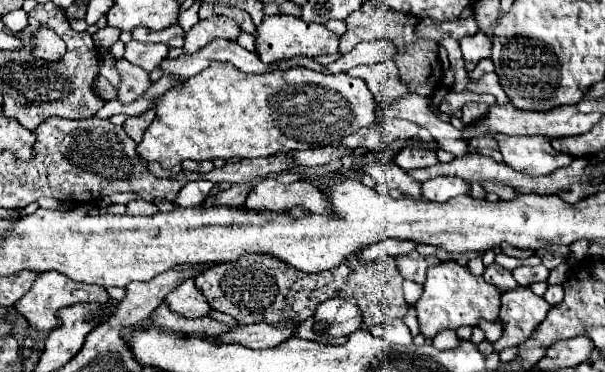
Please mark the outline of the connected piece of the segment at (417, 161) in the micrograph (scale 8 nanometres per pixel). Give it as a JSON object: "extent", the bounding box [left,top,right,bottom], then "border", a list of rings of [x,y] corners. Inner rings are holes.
{"extent":[394,145,438,171],"border":[[[412,145],[412,147],[406,147],[402,149],[394,161],[398,163],[400,169],[404,171],[410,171],[410,169],[418,169],[418,167],[430,167],[430,165],[436,165],[438,159],[436,159],[436,153],[432,153],[430,149],[426,149],[424,145]]]}

